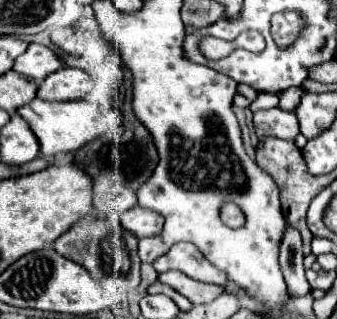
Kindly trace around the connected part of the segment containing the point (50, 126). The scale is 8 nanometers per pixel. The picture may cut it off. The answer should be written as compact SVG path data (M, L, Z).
M35 98L31 104L25 104L17 110L17 114L29 124L33 134L39 140L41 156L51 158L59 152L73 152L79 146L91 142L91 138L97 138L99 134L111 132L111 134L121 134L123 126L119 120L119 112L115 108L107 108L105 114L95 106L85 100L75 100L75 102L43 102Z

